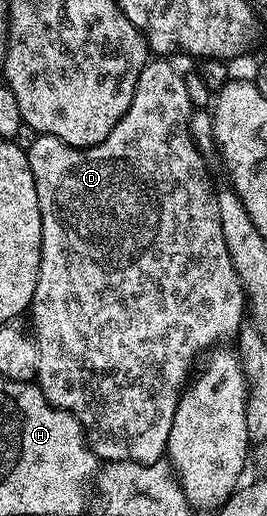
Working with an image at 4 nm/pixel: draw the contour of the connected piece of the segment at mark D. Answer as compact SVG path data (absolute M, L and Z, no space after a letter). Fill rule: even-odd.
M156 57L145 65L138 77L130 109L98 145L71 147L53 135L38 135L35 144L27 151L28 167L32 170L34 185L38 189L38 209L42 213L42 257L38 285L34 289L30 308L30 327L38 345L35 382L53 407L70 412L84 426L84 438L100 461L121 463L130 459L135 463L157 462L165 454L170 425L174 421L174 409L180 400L181 391L189 382L190 372L198 356L227 340L224 338L231 331L232 334L239 332L246 319L244 290L240 288L238 273L230 261L226 237L222 237L216 187L208 176L210 167L191 137L189 123L194 108L186 93L184 75L176 72L168 63L171 62L167 58Z

